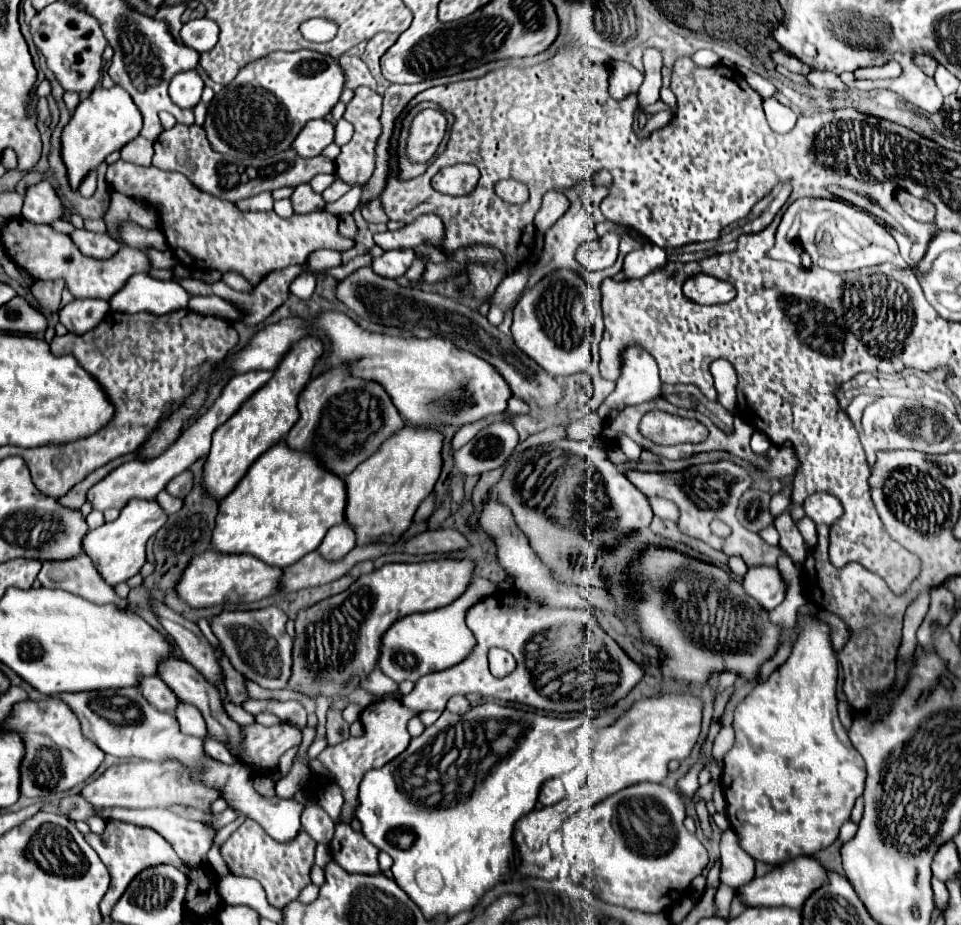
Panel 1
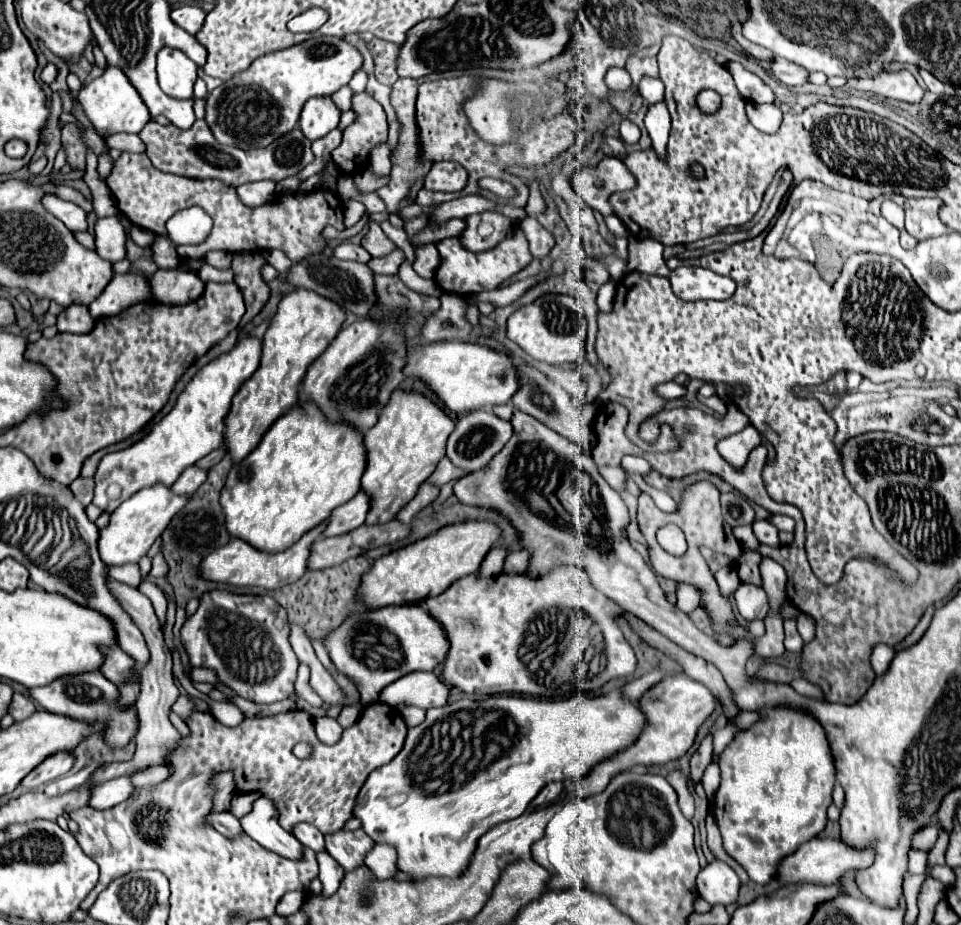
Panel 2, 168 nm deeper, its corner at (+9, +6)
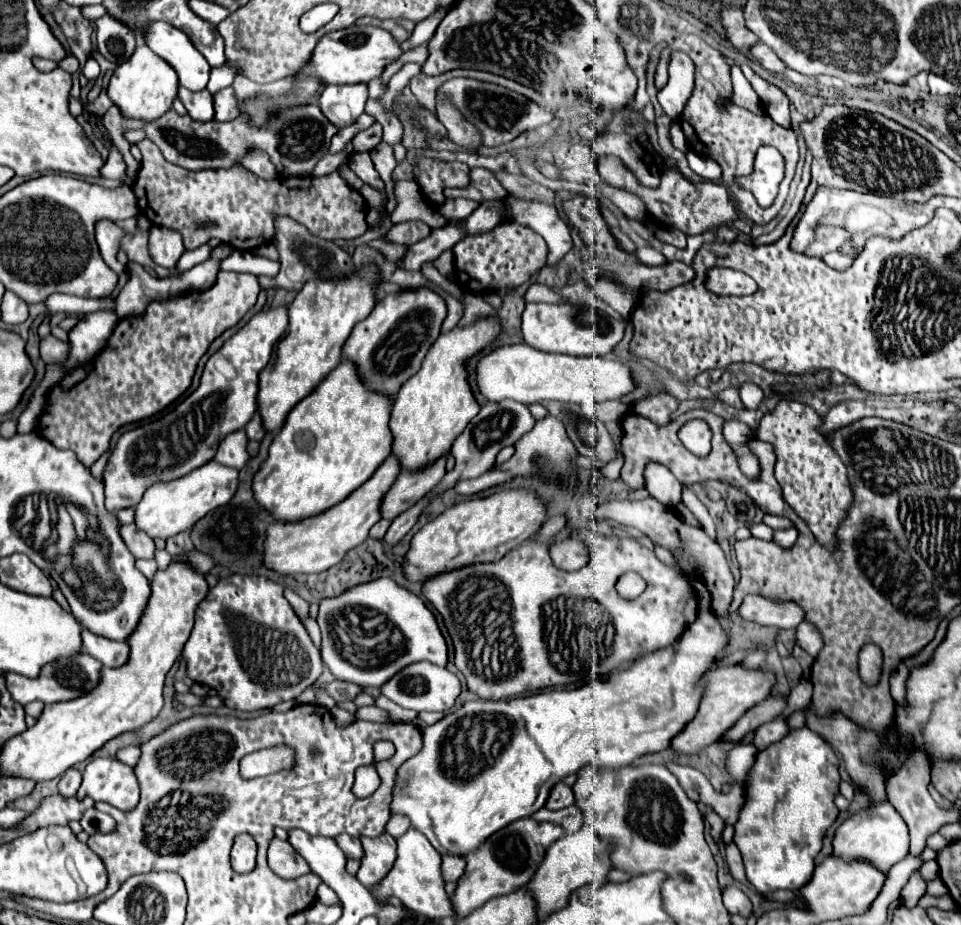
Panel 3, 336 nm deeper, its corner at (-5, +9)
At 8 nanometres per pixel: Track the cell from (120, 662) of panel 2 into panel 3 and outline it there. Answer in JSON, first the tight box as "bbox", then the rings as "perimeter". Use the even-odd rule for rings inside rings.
{"bbox":[82,629,128,667],"perimeter":[[[88,629],[82,631],[82,647],[84,653],[96,657],[104,667],[120,667],[128,663],[128,643],[94,635]]]}

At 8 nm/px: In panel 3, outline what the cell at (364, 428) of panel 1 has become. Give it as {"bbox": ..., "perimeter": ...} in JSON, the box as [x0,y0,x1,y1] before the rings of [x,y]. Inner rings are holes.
{"bbox":[342,287,444,401],"perimeter":[[[426,287],[386,295],[346,339],[342,347],[344,359],[356,365],[358,377],[366,389],[374,389],[394,401],[400,385],[418,373],[428,349],[440,335],[444,317],[444,299]]]}

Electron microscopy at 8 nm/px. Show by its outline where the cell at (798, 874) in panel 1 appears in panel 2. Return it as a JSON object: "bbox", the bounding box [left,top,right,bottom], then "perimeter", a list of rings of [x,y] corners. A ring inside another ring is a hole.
{"bbox":[778,838,874,884],"perimeter":[[[814,838],[802,844],[780,864],[778,878],[784,884],[834,884],[850,870],[864,870],[874,864],[874,848],[854,848],[840,838]]]}

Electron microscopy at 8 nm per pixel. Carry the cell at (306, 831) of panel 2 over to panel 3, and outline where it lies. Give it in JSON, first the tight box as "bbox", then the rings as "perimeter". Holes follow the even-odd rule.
{"bbox":[334,835,362,859],"perimeter":[[[340,835],[340,837],[336,837],[334,841],[338,841],[338,847],[340,847],[348,857],[354,857],[354,859],[360,859],[360,857],[362,857],[360,839],[352,839],[350,835]]]}

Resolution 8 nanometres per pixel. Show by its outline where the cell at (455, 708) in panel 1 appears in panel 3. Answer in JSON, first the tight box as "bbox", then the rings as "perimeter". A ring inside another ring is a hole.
{"bbox":[382,661,460,711],"perimeter":[[[420,661],[414,665],[408,665],[400,673],[396,673],[384,687],[382,695],[398,703],[400,707],[414,709],[414,711],[448,711],[452,709],[456,697],[460,695],[460,679],[450,673],[446,667],[436,667],[428,661]]]}

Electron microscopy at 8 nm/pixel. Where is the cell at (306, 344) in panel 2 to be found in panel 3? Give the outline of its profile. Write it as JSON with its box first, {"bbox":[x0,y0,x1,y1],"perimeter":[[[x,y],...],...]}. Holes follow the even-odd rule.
{"bbox":[258,267,376,433],"perimeter":[[[364,267],[362,275],[342,281],[308,281],[288,305],[288,327],[270,359],[260,371],[258,413],[266,433],[284,425],[288,411],[308,397],[314,387],[342,361],[342,345],[354,325],[364,321],[374,309],[376,267]]]}

